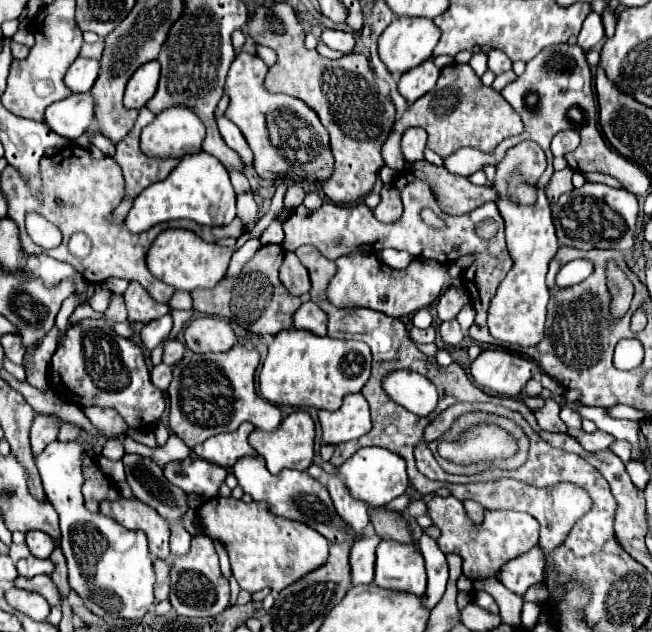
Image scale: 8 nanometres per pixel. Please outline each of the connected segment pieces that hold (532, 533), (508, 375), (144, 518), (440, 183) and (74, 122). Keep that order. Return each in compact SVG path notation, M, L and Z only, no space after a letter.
M434 496L428 502L428 516L434 520L434 524L440 528L442 536L438 538L438 544L444 554L456 552L462 556L464 564L462 570L468 578L484 578L494 576L498 568L502 568L508 560L518 558L522 552L528 552L538 544L538 522L524 514L524 512L512 512L512 510L488 510L484 514L482 524L472 524L462 502L454 496Z
M484 350L470 366L470 374L482 388L496 392L498 396L518 396L524 384L538 376L536 362L512 354L508 350Z
M120 498L112 504L107 500L102 501L100 512L108 517L112 515L116 522L120 522L128 530L144 530L148 536L150 554L168 560L170 556L168 520L162 518L154 508L136 498Z
M422 160L412 164L410 168L416 174L416 178L430 184L440 208L446 214L468 214L484 202L496 202L498 198L492 186L474 186L468 178L450 174L444 166L438 168Z
M72 94L46 108L46 124L60 136L76 140L94 120L92 94Z

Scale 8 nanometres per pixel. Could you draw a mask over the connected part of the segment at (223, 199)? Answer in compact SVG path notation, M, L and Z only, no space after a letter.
M206 152L186 154L178 160L176 168L168 178L148 186L134 202L126 216L126 226L130 232L146 232L148 228L176 218L188 218L204 226L226 226L236 216L236 194L230 184L228 172L216 158Z

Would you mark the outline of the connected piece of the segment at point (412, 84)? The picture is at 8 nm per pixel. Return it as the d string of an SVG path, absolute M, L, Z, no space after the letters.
M426 60L416 70L408 70L398 80L398 92L406 98L408 104L416 102L420 96L430 92L436 86L440 70L434 66L432 60Z

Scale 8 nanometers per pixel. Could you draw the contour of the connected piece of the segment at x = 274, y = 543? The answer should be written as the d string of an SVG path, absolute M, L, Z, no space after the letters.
M214 496L206 500L196 510L202 526L202 534L220 542L232 564L232 574L242 590L260 592L262 588L272 588L280 592L282 588L296 582L300 576L318 570L328 560L328 540L310 526L292 522L288 518L276 518L264 502L244 502L236 498Z

